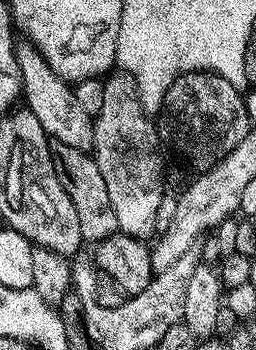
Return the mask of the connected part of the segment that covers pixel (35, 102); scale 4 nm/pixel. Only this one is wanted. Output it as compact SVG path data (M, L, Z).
M28 40L16 43L17 63L21 73L21 90L24 105L43 124L46 134L53 142L62 142L71 148L92 151L93 148L93 120L94 115L89 114L79 104L75 96L73 86L64 82L58 74L53 71L51 64L43 60L43 56L33 47Z

